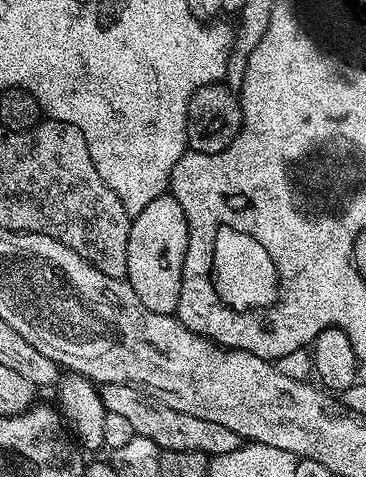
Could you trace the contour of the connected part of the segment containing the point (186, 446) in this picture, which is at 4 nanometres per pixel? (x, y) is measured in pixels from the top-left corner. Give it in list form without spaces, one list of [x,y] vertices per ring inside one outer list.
[[[105,382],[102,386],[102,397],[105,411],[124,417],[134,427],[137,436],[154,440],[154,444],[158,444],[161,451],[202,452],[215,456],[234,452],[242,444],[238,432],[230,432],[230,428],[225,428],[222,424],[214,424],[210,420],[202,420],[186,412],[178,412],[178,408],[170,408],[170,404],[162,404],[162,400],[133,386]]]

